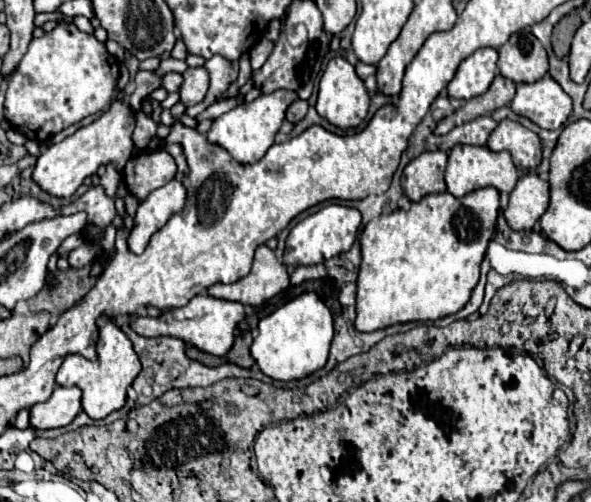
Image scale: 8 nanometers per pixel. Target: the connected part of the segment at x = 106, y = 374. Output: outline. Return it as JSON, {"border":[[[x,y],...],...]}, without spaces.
{"border":[[[108,318],[98,320],[98,360],[86,360],[80,354],[70,354],[64,358],[56,384],[60,386],[78,386],[82,390],[82,408],[92,420],[106,418],[114,410],[120,410],[126,404],[126,390],[132,386],[134,378],[140,374],[140,360],[132,348],[128,336]]]}

